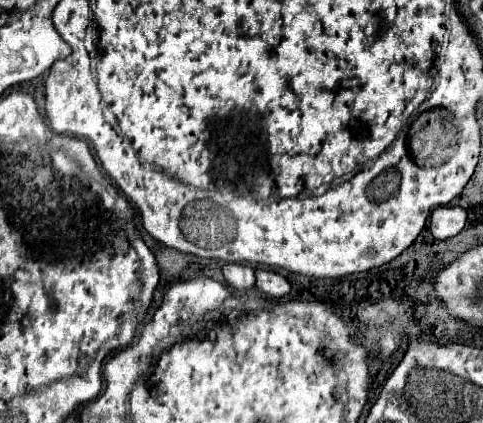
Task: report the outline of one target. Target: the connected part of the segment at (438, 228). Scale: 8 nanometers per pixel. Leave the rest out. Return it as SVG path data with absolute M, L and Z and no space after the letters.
M441 206L435 208L431 214L431 224L429 230L433 238L437 240L447 240L463 230L467 222L467 212L463 208L453 208L453 206Z

